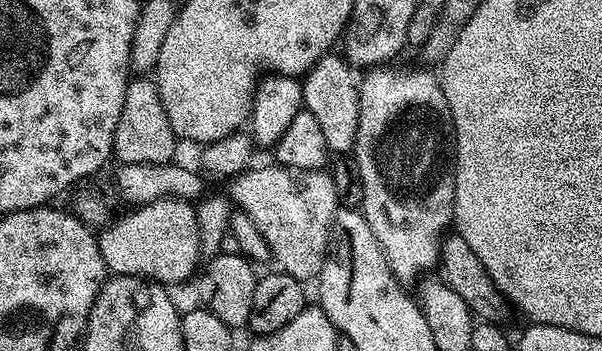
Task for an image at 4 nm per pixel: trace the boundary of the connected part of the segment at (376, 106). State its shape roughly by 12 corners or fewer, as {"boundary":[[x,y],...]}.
{"boundary":[[429,67],[369,69],[352,158],[403,286],[439,267],[454,123]]}

